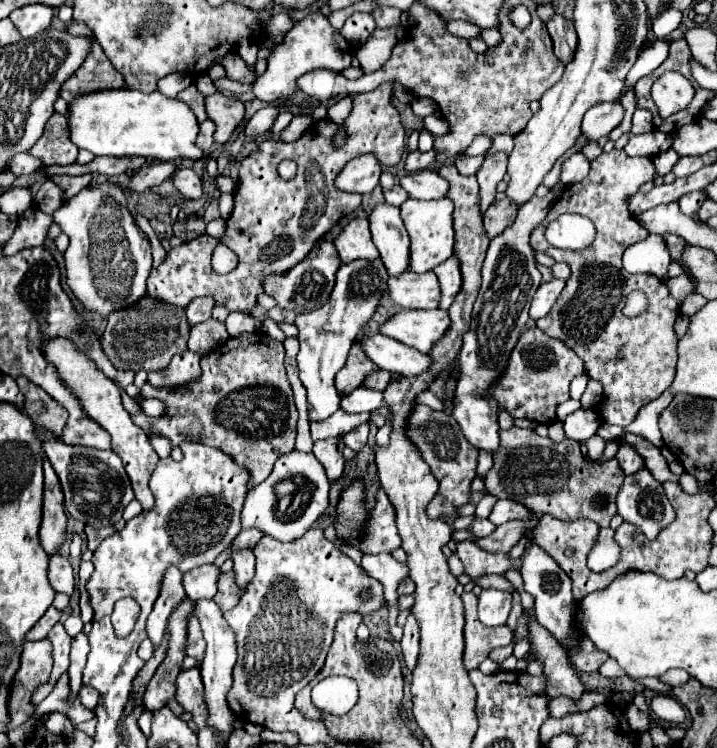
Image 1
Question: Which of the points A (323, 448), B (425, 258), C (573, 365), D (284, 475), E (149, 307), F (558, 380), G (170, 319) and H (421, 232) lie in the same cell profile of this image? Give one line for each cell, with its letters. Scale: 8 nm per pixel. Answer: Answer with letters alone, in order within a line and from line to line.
A
B H
C F
D
E G

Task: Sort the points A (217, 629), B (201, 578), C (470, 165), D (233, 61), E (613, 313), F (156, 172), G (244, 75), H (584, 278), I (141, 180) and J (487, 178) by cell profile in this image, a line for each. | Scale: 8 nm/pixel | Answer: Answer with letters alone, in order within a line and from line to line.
A
B
C
D G
E H
F I
J

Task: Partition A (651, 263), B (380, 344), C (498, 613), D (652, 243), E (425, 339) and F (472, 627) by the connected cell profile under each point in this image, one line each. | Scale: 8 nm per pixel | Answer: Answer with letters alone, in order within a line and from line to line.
A D
B
C
E
F

